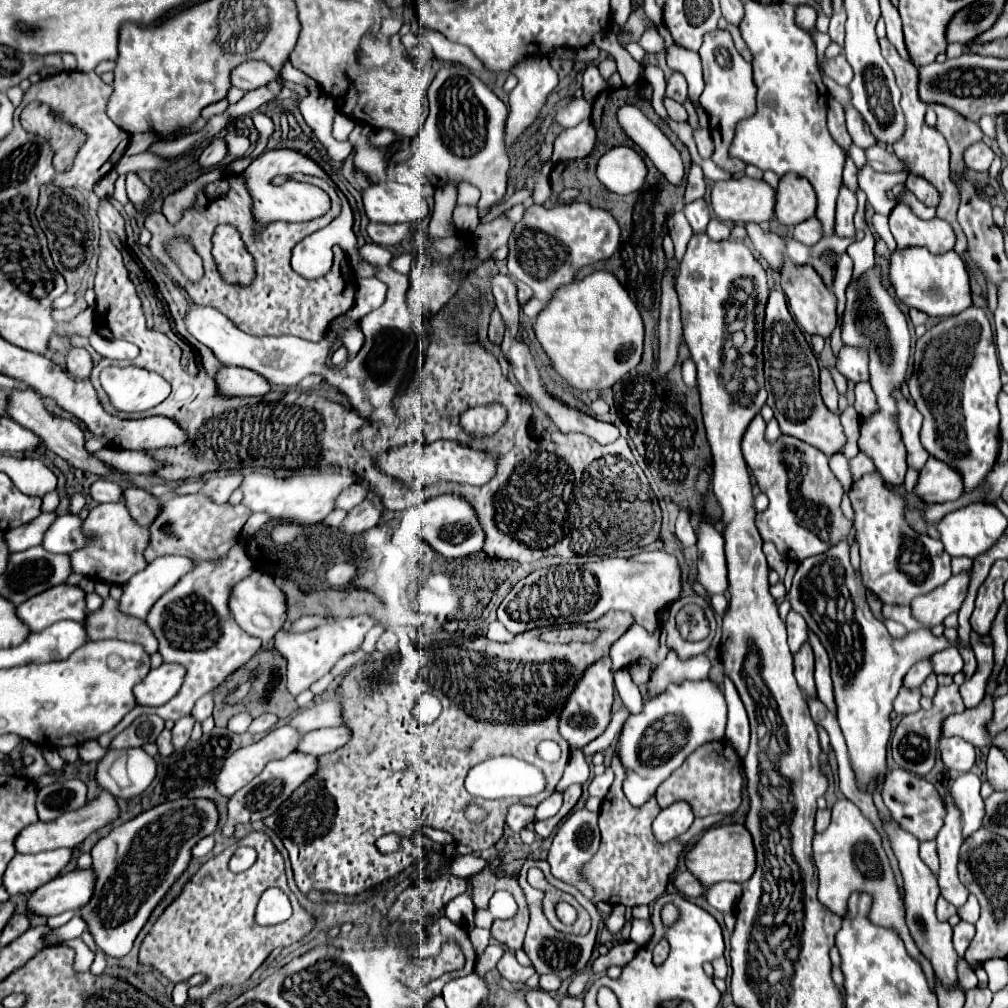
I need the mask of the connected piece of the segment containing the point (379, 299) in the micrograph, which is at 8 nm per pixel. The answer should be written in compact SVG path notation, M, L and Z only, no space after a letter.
M376 276L360 278L358 288L356 288L356 302L354 302L352 310L340 318L346 318L346 316L356 318L356 320L364 318L364 314L368 314L384 304L386 292L388 292L388 286L382 280L378 280Z

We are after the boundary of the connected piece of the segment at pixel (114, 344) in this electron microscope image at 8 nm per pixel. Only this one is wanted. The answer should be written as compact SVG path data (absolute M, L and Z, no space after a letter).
M92 334L90 344L100 356L106 356L106 358L136 358L138 356L138 348L124 340L104 340L102 336Z

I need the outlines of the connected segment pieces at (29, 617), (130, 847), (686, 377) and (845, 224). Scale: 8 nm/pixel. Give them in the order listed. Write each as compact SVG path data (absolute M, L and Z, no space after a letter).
M58 584L18 606L18 618L24 620L32 632L42 632L60 620L82 622L86 614L86 592L70 584Z
M178 798L158 804L126 824L116 826L92 848L96 870L96 890L92 902L80 910L96 946L112 956L122 958L134 946L138 932L148 922L154 908L164 900L170 886L186 872L192 848L218 828L218 808L210 798Z
M686 358L684 364L682 364L682 380L688 388L698 386L698 382L696 382L696 364L692 362L692 358Z
M842 186L838 202L836 202L836 226L834 234L840 238L854 238L854 214L856 214L856 196L848 188Z

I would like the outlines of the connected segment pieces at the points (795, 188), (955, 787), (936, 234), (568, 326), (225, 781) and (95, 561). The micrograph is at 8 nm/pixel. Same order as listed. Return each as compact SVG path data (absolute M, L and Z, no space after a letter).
M788 172L780 178L780 186L776 192L776 218L782 224L796 226L816 214L816 192L806 178Z
M972 772L960 774L950 788L954 804L962 812L962 836L970 838L980 826L984 818L984 800L980 798L980 778Z
M896 204L890 212L890 232L898 248L914 248L922 246L928 248L932 254L942 254L954 248L956 234L954 228L940 220L922 220L918 218L908 204Z
M594 272L582 280L572 282L568 288L560 288L552 302L538 314L534 326L536 338L550 356L554 368L562 378L566 378L574 388L580 390L604 390L618 384L632 368L642 360L644 352L644 322L642 316L628 296L628 292L616 282L616 276L610 272Z
M284 724L284 726L276 728L276 730L272 730L272 732L270 732L266 738L262 738L260 742L236 750L236 752L224 762L224 766L222 766L220 774L218 774L218 792L222 792L224 796L232 796L232 794L236 794L240 788L244 788L248 782L252 782L252 780L264 770L264 766L266 766L268 762L286 758L288 754L296 752L296 748L298 748L302 736L304 736L302 732L298 732L296 728Z
M100 504L94 510L90 510L90 514L84 520L84 528L88 532L96 534L94 546L88 546L84 550L76 550L74 554L70 554L72 558L72 568L78 574L84 574L92 580L100 580L106 584L126 584L128 578L132 578L134 574L142 572L148 562L144 558L144 550L148 548L150 542L150 530L142 528L132 516L130 510L126 508L126 504Z

